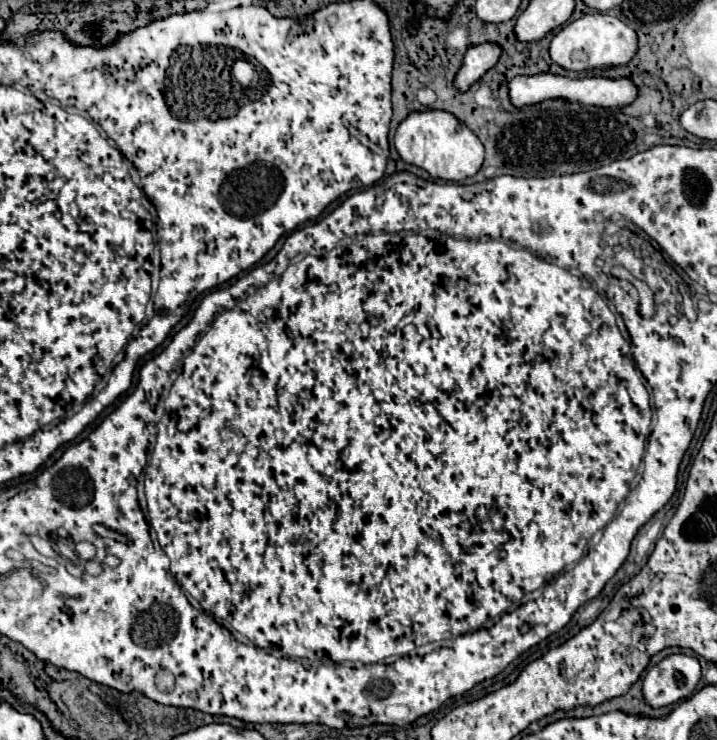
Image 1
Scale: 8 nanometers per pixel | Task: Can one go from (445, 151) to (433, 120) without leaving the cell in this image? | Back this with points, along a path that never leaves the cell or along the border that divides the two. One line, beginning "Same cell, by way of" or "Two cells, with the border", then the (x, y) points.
Same cell, by way of (443, 136)

